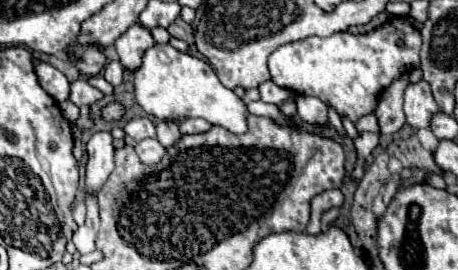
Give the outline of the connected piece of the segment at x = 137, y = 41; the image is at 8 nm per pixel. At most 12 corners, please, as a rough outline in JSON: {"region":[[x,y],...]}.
{"region":[[133,23],[115,43],[119,61],[139,69],[143,53],[155,45],[141,23]]}

